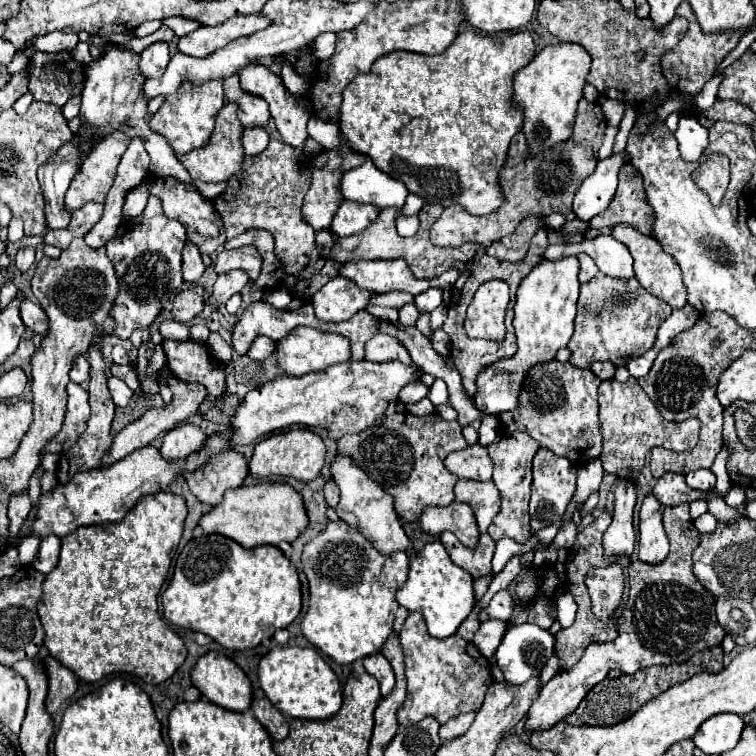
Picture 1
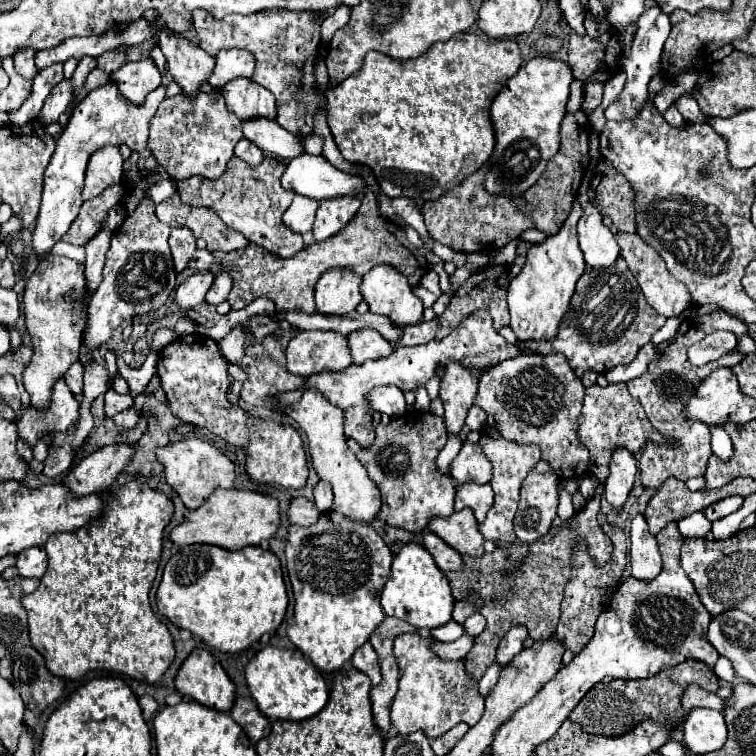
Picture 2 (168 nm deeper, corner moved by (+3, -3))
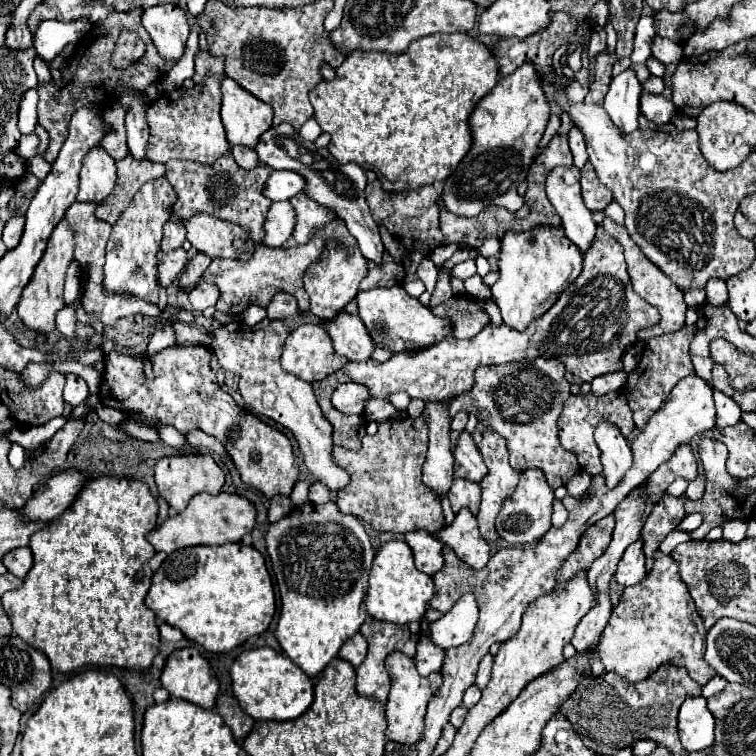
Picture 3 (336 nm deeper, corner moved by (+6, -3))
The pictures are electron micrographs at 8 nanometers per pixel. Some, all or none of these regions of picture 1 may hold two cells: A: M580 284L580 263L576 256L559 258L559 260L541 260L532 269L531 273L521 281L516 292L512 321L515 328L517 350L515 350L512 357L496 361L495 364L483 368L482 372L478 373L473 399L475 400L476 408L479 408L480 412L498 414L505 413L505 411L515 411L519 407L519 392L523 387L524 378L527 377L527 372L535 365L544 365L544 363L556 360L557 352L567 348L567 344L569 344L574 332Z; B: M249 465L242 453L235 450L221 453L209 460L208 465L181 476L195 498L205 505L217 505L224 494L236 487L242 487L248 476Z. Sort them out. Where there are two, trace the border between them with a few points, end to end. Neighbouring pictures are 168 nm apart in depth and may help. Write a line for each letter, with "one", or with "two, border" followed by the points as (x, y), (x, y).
A: one
B: one

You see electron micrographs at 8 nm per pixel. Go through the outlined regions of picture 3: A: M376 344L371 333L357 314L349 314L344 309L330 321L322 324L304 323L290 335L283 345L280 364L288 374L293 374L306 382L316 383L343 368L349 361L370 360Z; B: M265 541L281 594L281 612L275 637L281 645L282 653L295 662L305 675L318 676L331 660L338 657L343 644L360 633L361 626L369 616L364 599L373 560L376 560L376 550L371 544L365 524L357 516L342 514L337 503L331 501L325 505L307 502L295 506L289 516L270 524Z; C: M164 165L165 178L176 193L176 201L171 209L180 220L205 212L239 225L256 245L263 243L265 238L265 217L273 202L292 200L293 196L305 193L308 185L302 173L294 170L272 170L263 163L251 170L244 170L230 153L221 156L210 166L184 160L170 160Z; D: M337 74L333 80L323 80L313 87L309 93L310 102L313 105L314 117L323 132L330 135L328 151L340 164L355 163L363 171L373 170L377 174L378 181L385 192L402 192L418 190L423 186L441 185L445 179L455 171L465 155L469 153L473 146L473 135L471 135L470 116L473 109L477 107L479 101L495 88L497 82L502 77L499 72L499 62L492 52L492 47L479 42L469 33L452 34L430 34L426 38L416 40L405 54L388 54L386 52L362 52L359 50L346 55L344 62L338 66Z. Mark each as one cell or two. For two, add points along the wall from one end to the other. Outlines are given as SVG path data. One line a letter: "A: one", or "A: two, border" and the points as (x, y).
A: two, border (322, 324), (322, 327), (332, 341), (334, 349), (350, 360)
B: one
C: two, border (273, 170), (264, 181), (263, 189), (263, 192), (273, 201)
D: one

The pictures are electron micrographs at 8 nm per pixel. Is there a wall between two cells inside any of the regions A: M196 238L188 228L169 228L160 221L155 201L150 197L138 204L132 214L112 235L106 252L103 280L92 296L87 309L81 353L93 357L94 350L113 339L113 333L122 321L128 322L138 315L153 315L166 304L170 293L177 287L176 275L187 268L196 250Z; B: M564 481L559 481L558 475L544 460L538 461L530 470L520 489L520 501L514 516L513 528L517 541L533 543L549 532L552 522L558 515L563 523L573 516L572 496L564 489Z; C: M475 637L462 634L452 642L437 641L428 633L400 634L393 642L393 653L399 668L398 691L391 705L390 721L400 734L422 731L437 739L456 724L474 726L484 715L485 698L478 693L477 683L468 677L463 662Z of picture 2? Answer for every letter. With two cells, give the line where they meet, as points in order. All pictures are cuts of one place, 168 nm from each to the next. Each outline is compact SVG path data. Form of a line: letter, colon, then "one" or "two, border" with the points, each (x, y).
A: two, border (171, 229), (167, 241), (176, 273)
B: two, border (559, 481), (557, 483), (557, 514)
C: two, border (435, 640), (430, 644), (430, 649), (442, 660), (462, 659)

